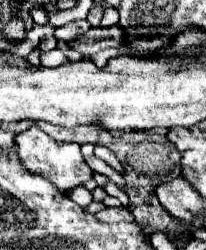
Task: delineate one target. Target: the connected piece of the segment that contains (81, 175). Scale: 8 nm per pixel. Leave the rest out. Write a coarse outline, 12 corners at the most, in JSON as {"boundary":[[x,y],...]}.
{"boundary":[[36,125],[16,135],[20,161],[62,193],[94,175],[78,143]]}

